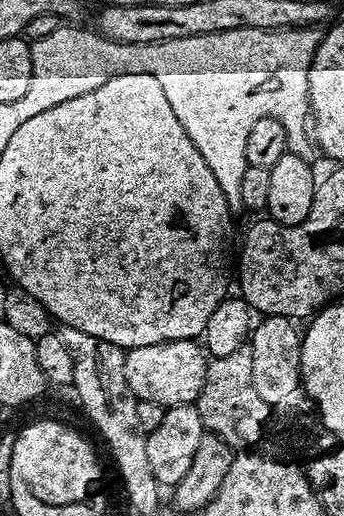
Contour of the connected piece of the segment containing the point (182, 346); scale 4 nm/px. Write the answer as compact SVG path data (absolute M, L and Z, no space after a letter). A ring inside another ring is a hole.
M180 339L159 345L131 347L125 352L127 385L138 400L159 401L159 405L166 408L184 403L196 404L204 389L210 360L204 346L197 339Z

